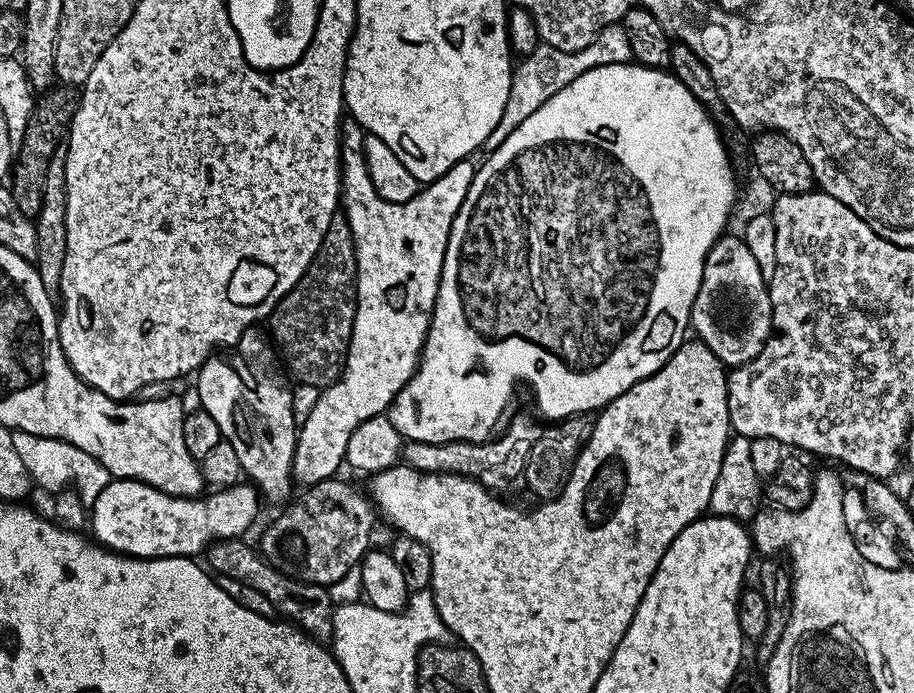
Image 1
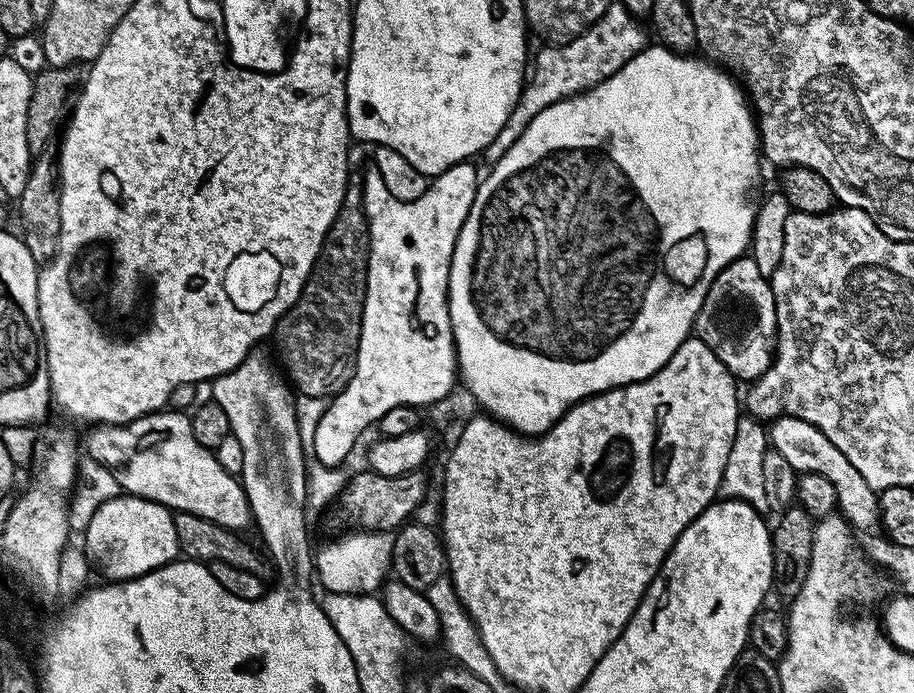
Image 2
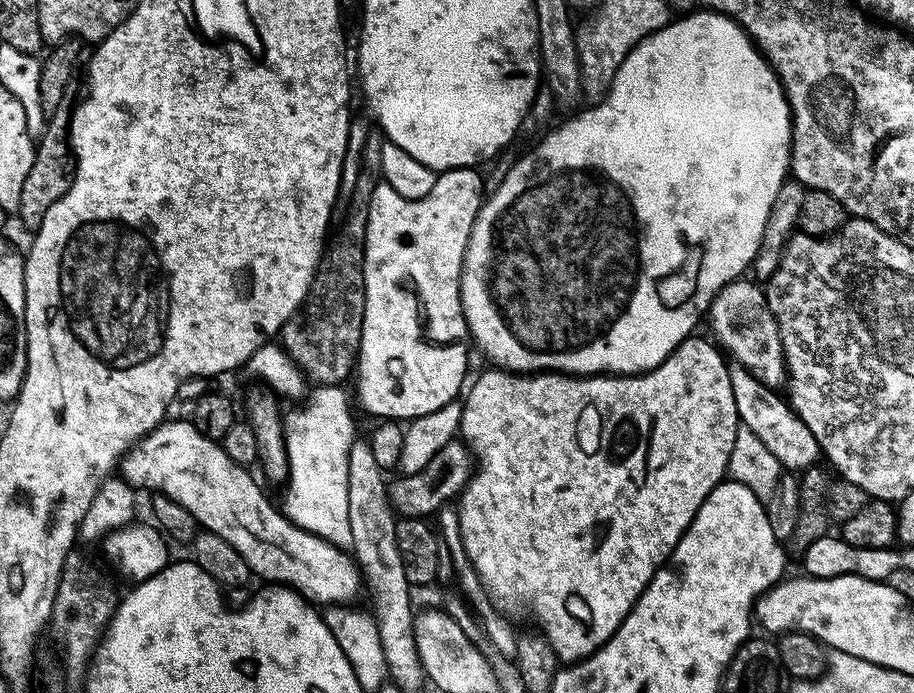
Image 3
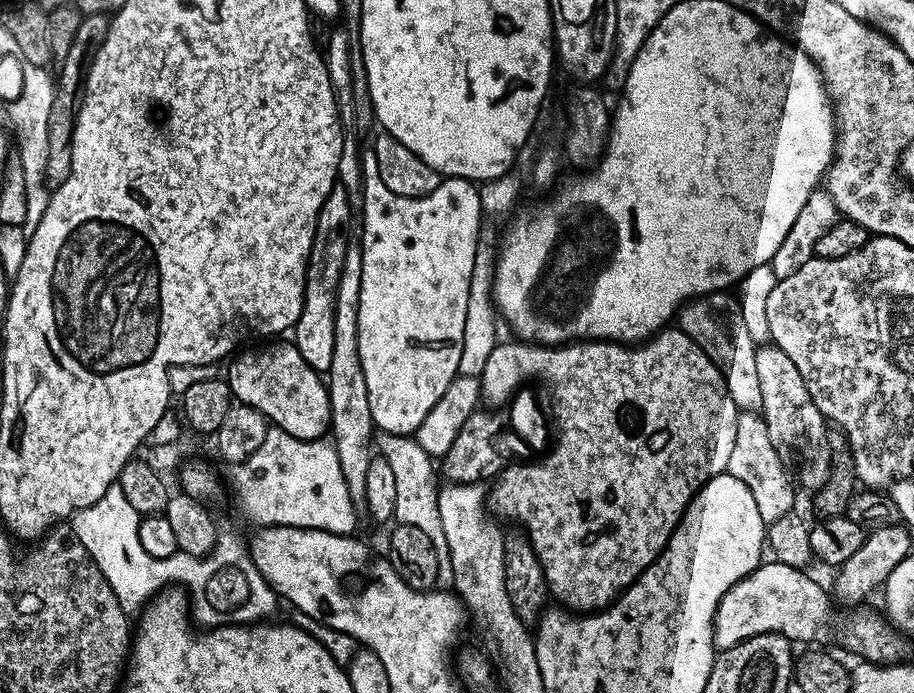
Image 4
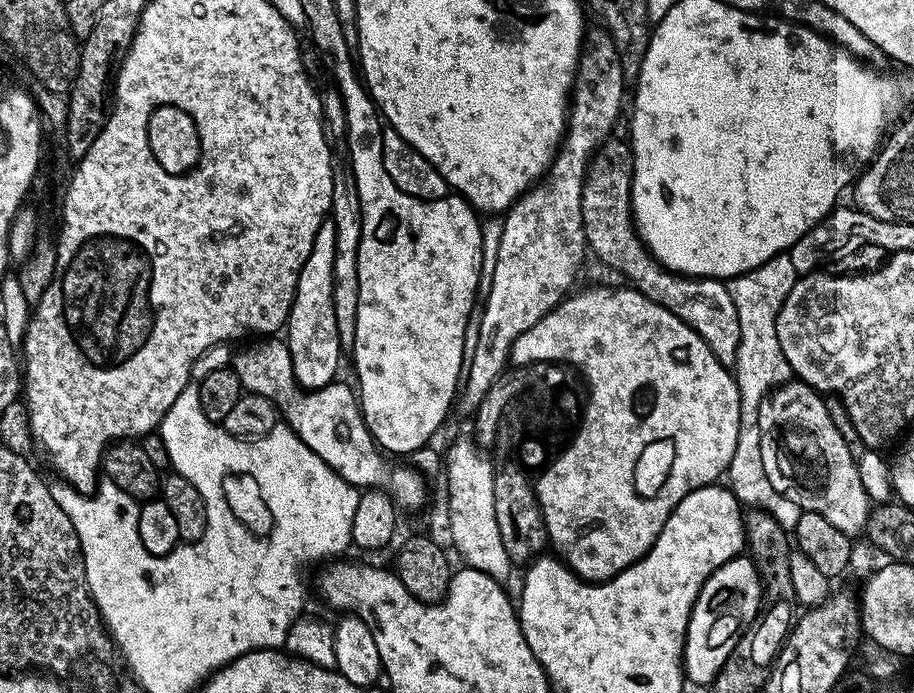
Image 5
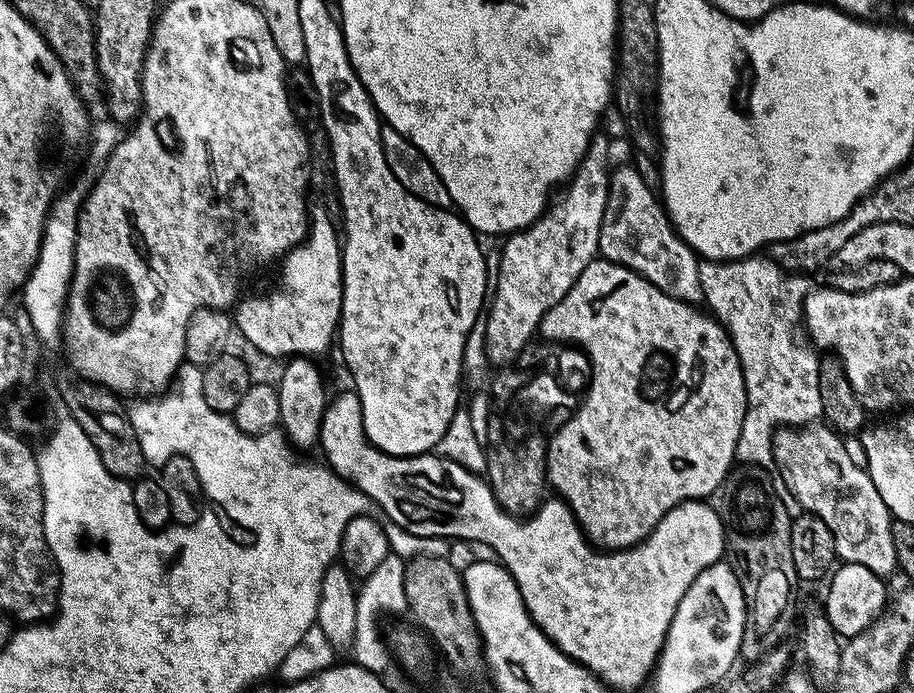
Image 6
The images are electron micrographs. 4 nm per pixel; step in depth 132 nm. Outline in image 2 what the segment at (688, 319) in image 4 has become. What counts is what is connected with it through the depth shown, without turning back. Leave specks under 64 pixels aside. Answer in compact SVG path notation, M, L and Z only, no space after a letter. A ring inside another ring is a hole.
M779 416L777 420L771 421L768 439L774 451L782 454L782 458L786 458L790 466L794 466L797 474L817 472L822 474L822 478L830 478L830 483L836 491L839 511L853 529L872 530L881 523L876 489L868 485L866 478L862 478L862 474L858 474L854 466L850 466L850 458L846 458L846 454L842 454L842 450L838 450L838 446L834 446L830 438L826 438L826 434L822 434L822 430L810 426L810 422L802 418Z

